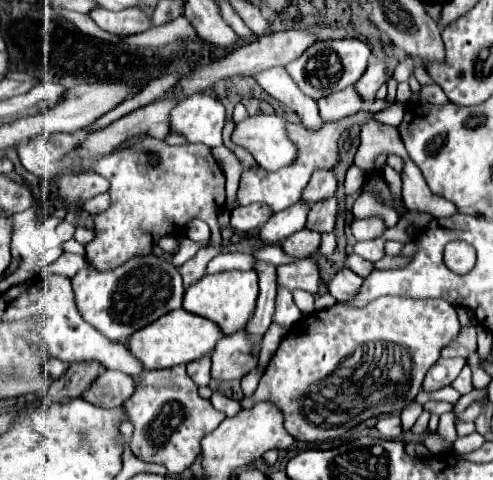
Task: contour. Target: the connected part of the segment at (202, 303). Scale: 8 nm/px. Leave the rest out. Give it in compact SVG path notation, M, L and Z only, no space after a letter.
M230 270L230 272L218 272L212 276L204 276L196 284L192 284L184 294L184 310L198 314L202 318L212 320L220 326L222 334L234 334L242 330L248 324L248 318L252 318L256 310L256 298L258 298L258 278L254 270L242 272L242 270Z

